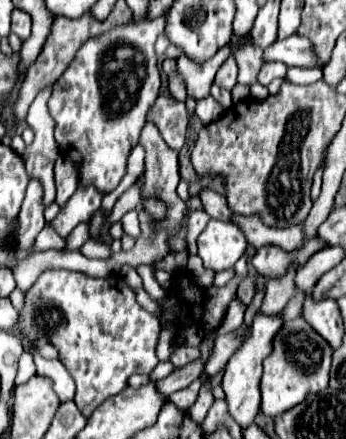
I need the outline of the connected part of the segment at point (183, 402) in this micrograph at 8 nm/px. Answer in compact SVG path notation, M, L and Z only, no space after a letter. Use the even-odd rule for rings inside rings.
M204 375L191 383L186 389L173 393L169 397L170 401L178 406L180 410L188 410L195 403L205 378L208 378L208 376Z

